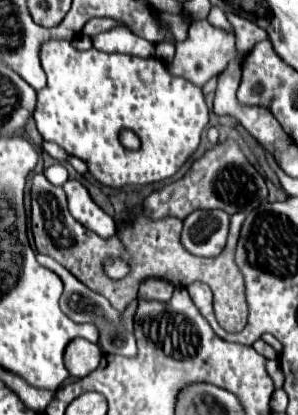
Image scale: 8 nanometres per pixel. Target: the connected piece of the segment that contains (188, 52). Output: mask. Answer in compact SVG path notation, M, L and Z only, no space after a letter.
M191 21L189 27L189 37L183 43L177 43L177 53L173 57L173 61L169 63L171 73L195 83L197 87L203 87L211 77L219 75L223 69L227 69L227 65L231 61L239 61L243 63L243 59L249 55L249 51L239 53L237 45L235 45L235 33L233 31L225 31L219 27L213 27L209 21Z

